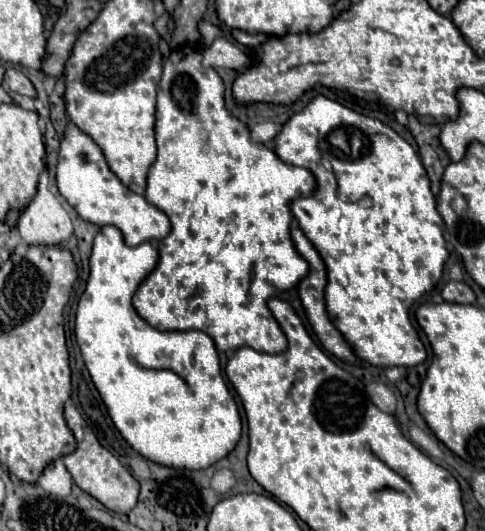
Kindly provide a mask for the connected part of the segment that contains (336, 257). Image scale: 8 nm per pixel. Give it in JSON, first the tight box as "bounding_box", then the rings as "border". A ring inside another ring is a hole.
{"bounding_box":[274,95,448,367],"border":[[[318,95],[282,125],[274,139],[274,151],[284,163],[304,167],[316,177],[316,189],[308,197],[294,199],[290,209],[300,229],[326,263],[328,285],[324,295],[326,311],[334,327],[342,333],[352,351],[374,367],[414,367],[422,363],[426,359],[426,349],[410,323],[408,311],[420,295],[430,291],[440,281],[448,251],[442,235],[444,221],[436,209],[430,179],[412,145],[378,119],[370,119],[324,95]],[[368,177],[378,177],[378,213],[372,213],[376,211],[372,209],[376,207],[376,183],[372,183]]]}

